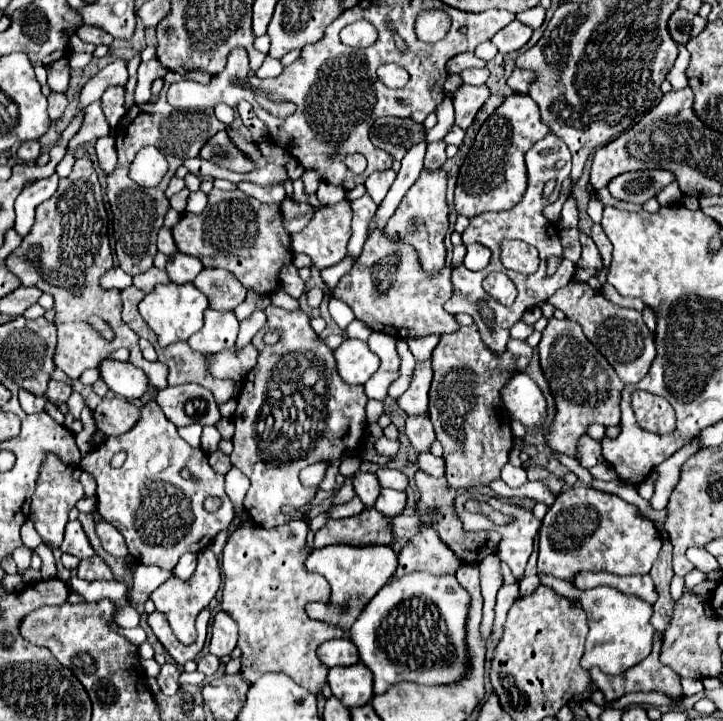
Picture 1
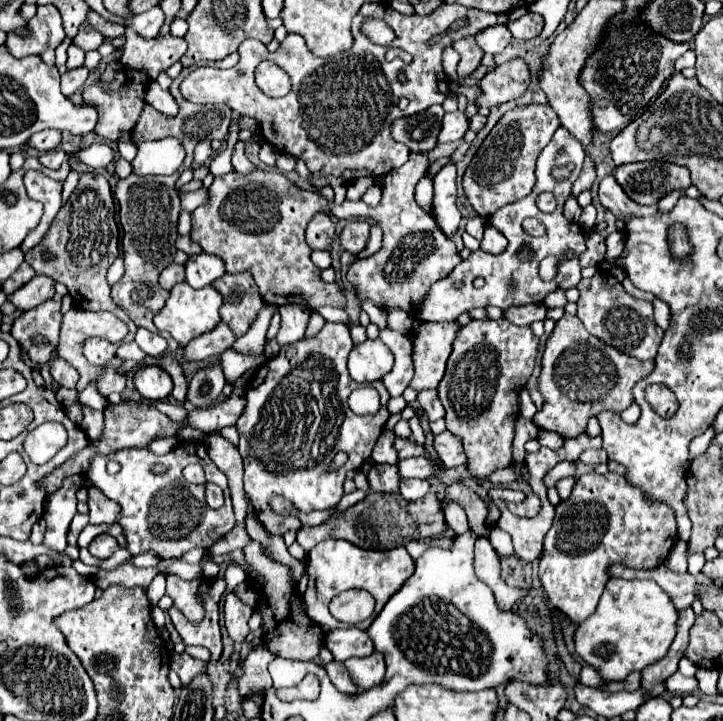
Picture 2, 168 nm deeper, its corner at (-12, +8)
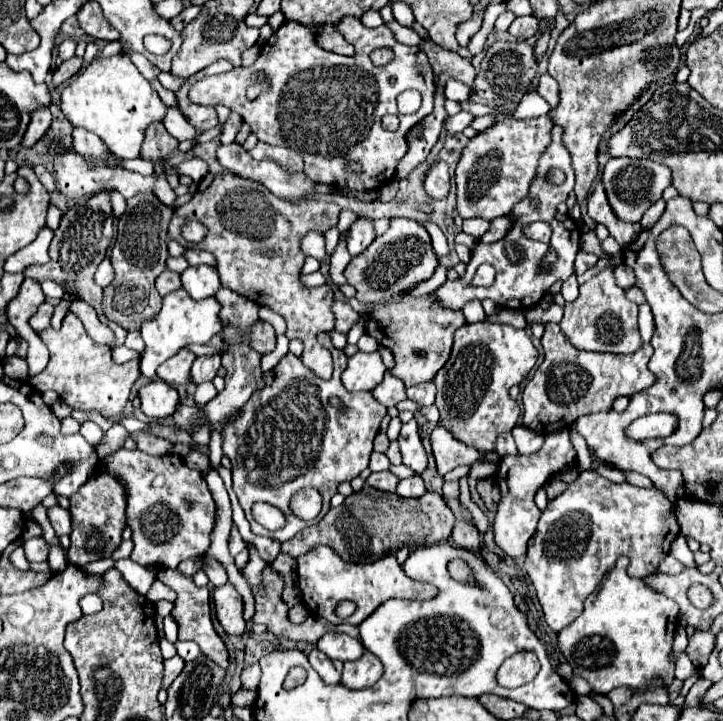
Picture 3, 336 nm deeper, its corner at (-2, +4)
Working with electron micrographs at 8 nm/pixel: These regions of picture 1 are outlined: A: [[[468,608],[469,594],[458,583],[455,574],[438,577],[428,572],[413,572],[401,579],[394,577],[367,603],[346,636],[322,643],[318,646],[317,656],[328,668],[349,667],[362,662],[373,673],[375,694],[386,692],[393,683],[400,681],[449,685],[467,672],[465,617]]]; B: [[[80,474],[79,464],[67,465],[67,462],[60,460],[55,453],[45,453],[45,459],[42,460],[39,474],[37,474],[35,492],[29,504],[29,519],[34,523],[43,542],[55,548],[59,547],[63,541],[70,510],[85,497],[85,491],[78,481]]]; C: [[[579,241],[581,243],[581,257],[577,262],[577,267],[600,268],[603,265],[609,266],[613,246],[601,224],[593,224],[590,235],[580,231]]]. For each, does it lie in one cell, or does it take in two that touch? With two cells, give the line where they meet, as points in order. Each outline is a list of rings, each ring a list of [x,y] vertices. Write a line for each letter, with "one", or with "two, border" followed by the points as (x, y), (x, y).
A: two, border (347, 634), (357, 649), (360, 661)
B: one
C: two, border (589, 235), (597, 246), (604, 264)

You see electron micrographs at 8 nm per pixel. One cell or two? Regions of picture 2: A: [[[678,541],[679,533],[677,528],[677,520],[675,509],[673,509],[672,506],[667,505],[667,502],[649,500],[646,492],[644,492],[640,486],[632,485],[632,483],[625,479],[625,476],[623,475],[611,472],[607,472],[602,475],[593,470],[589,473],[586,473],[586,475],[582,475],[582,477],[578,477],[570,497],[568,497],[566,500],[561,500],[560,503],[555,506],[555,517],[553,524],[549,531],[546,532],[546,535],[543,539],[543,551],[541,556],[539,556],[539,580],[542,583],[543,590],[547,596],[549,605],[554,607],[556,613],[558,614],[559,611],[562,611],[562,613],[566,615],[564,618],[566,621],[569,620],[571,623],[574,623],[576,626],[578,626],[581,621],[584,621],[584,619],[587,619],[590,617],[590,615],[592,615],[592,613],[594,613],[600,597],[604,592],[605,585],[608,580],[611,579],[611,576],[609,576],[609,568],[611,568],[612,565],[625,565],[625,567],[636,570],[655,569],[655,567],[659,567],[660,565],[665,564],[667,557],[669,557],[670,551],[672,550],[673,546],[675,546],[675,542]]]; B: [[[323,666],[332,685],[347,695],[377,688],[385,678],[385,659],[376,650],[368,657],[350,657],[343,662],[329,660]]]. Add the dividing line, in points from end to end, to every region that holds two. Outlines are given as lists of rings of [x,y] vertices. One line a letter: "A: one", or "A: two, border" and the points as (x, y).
A: one
B: two, border (343, 661), (349, 677), (358, 690)

